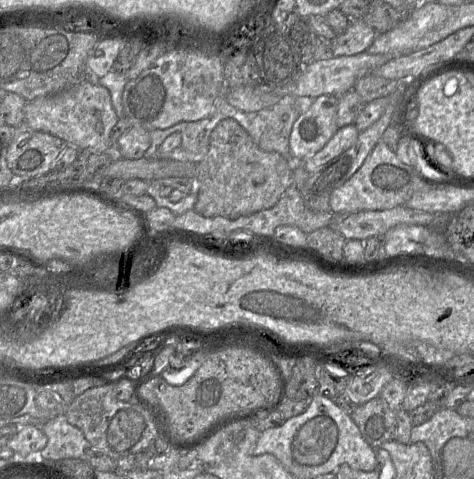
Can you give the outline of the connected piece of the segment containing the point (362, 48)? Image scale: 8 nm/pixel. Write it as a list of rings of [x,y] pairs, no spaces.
[[[363,19],[351,21],[348,28],[337,35],[331,45],[334,57],[352,56],[367,51],[377,33]]]

